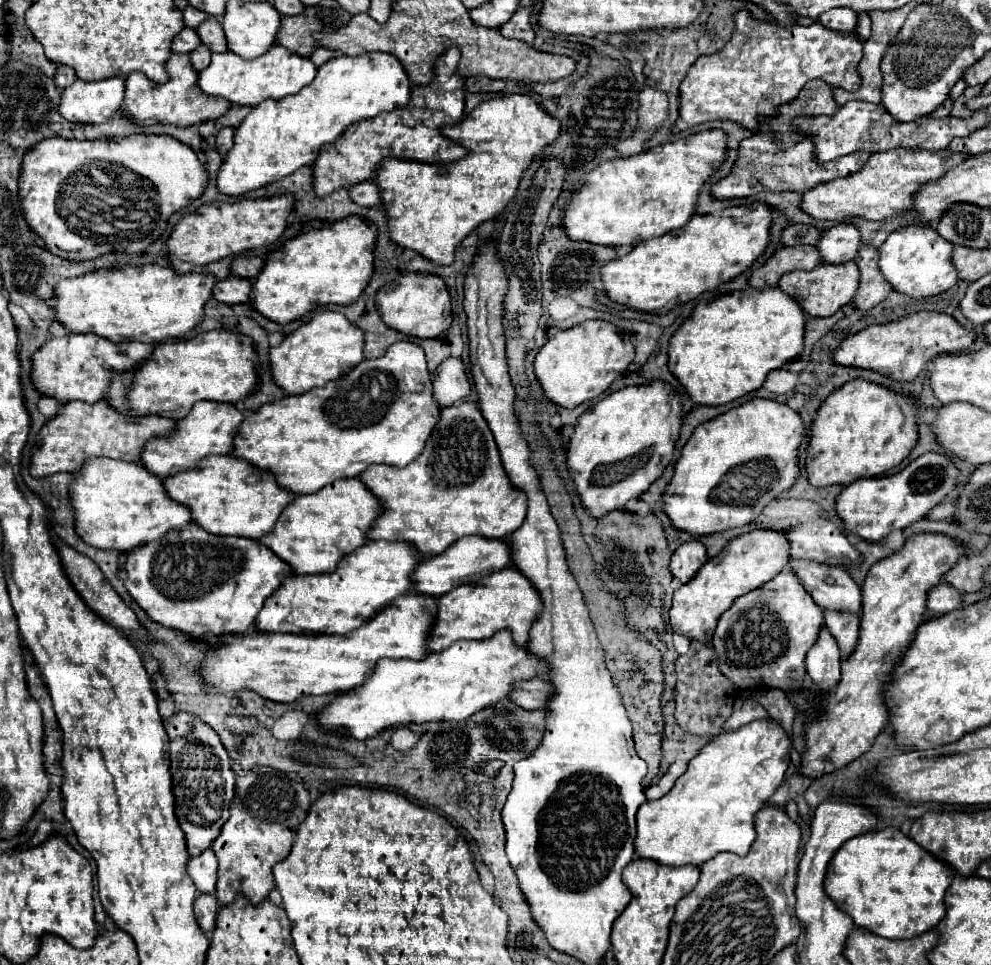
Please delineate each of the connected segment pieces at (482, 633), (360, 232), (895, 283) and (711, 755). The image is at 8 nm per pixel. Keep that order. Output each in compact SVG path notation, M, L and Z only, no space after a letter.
M503 568L473 584L463 584L437 600L437 616L427 640L427 652L449 648L457 640L487 640L495 632L509 630L517 646L527 642L527 632L543 608L539 594L517 568Z
M349 216L339 222L333 222L331 226L303 232L283 244L283 250L271 252L265 258L265 264L261 272L257 274L257 284L253 280L251 284L251 298L249 304L265 318L277 322L277 324L287 324L293 322L307 312L311 312L315 306L327 306L327 304L351 304L359 292L367 286L367 276L371 276L371 248L375 242L375 226L367 224L359 216Z
M919 224L907 226L891 232L887 240L879 246L879 270L883 278L891 284L895 292L901 292L911 298L929 298L937 296L959 280L951 264L951 244L943 240L935 230L921 228Z
M755 720L741 726L735 732L719 734L701 748L701 752L689 762L687 770L675 780L669 794L659 800L645 802L637 812L637 838L635 854L643 860L653 860L663 866L701 866L721 852L733 852L745 856L755 840L753 816L759 812L767 798L779 788L789 768L791 740L775 720Z

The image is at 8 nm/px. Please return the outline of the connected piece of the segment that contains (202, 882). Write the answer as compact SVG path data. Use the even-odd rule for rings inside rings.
M213 850L203 852L203 856L193 856L189 866L189 876L193 878L197 890L201 894L213 894L217 882L217 858Z

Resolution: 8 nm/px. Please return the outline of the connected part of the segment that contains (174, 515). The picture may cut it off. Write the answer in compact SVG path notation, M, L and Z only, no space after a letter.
M87 458L69 484L69 500L75 512L77 536L101 550L129 552L141 544L165 536L171 528L191 524L191 512L183 504L175 504L165 492L161 478L147 472L137 462L111 458Z

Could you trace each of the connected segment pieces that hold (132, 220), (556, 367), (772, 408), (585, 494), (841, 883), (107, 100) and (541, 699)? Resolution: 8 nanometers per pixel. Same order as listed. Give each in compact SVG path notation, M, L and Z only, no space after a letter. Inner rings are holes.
M133 134L93 142L47 138L23 156L19 200L27 224L39 234L51 254L67 260L93 260L107 252L145 252L153 242L165 236L169 216L199 198L205 184L207 172L203 172L197 154L173 136Z
M587 320L583 324L577 324L569 330L561 330L557 332L551 340L547 340L547 344L537 352L535 360L533 360L533 372L537 376L539 386L543 388L543 396L561 408L575 408L587 400L597 398L599 394L603 394L613 380L627 370L627 366L633 362L635 358L635 348L631 344L631 338L627 334L621 334L613 324L603 322L603 320Z
M753 398L729 412L695 428L691 438L681 450L675 462L675 472L667 488L663 490L663 512L669 516L677 530L689 532L691 536L709 536L729 528L741 528L755 520L763 508L797 482L797 448L803 440L801 416L787 404Z
M661 380L617 390L585 410L567 446L567 470L583 508L593 518L601 518L613 510L623 510L631 498L639 498L673 460L679 430L679 392Z
M893 828L881 832L867 832L847 840L847 844L843 844L835 852L827 866L829 868L823 880L823 888L827 896L837 904L837 908L847 912L853 918L855 926L891 940L913 938L933 930L945 916L943 898L951 880L955 878L955 872L951 872L947 864L939 864L939 860L935 860L931 854L919 848L919 844L915 844L909 836Z
M123 78L99 82L75 80L61 92L59 114L69 122L101 124L109 120L123 104Z
M533 678L533 680L515 682L507 698L519 708L535 710L535 708L545 708L549 696L551 696L551 684L543 678Z

